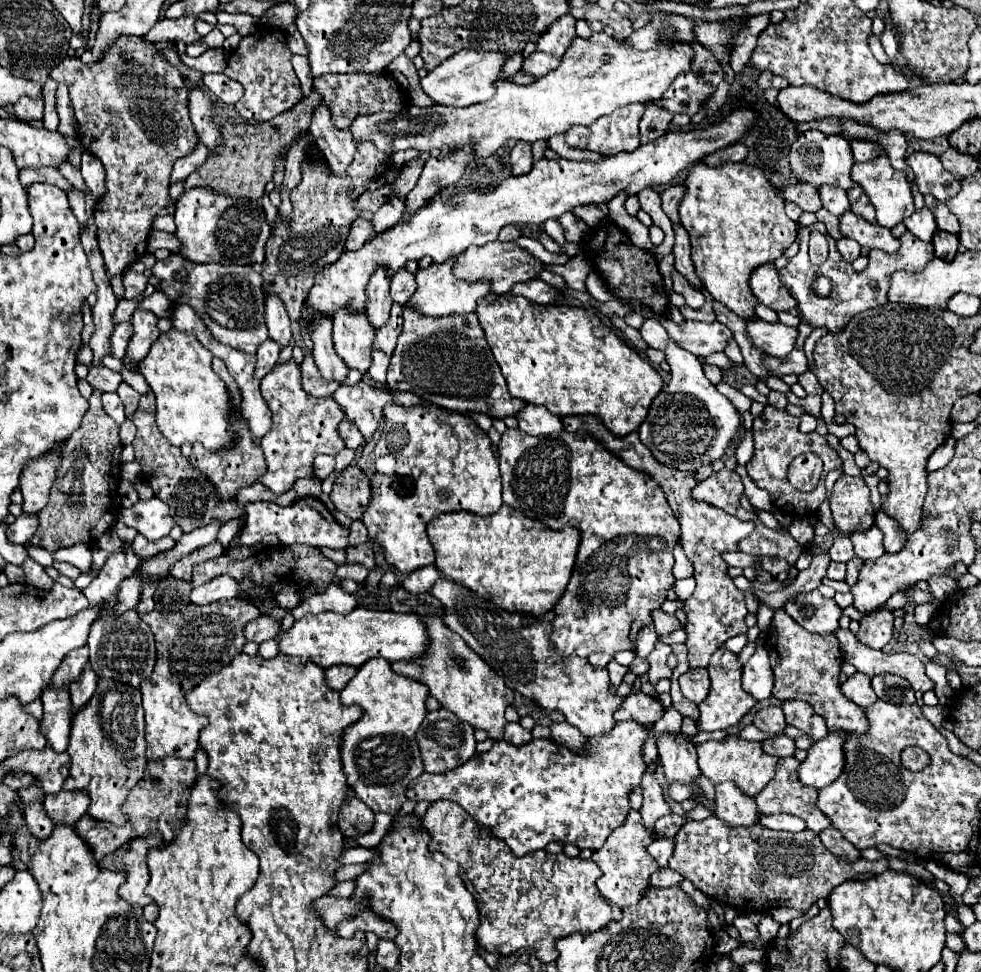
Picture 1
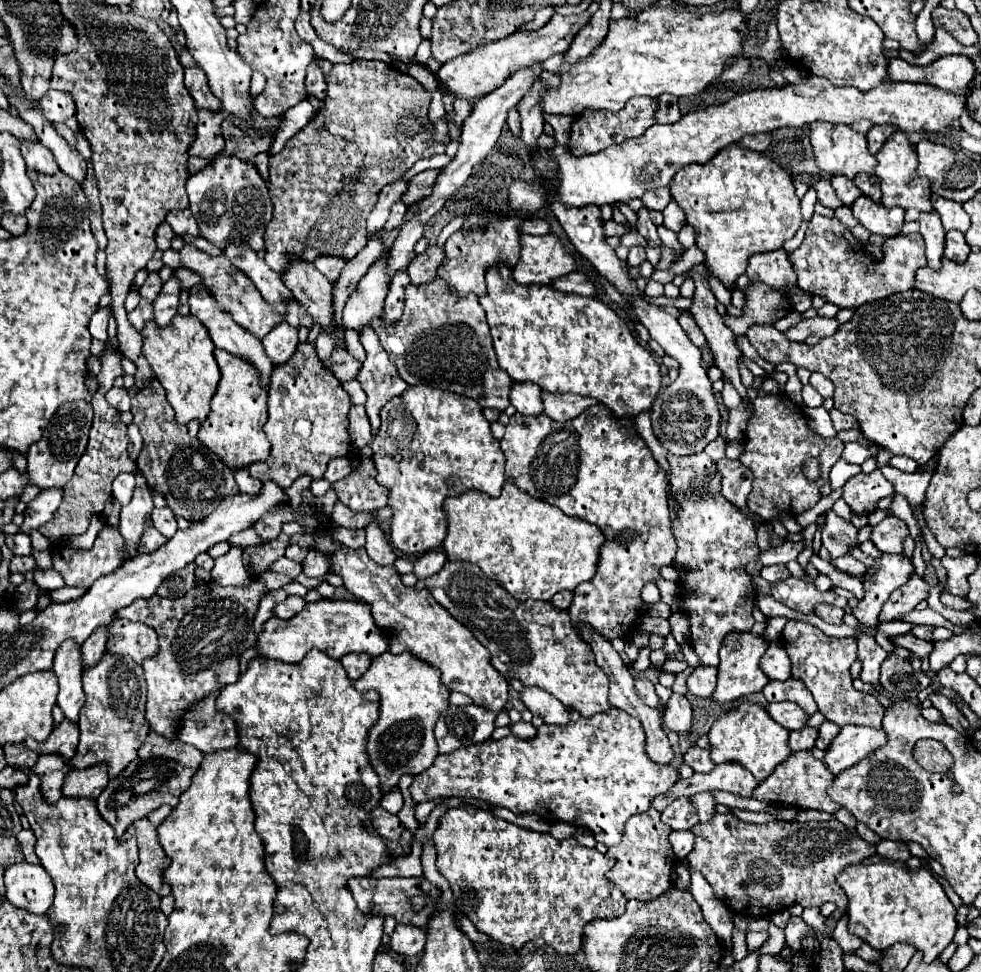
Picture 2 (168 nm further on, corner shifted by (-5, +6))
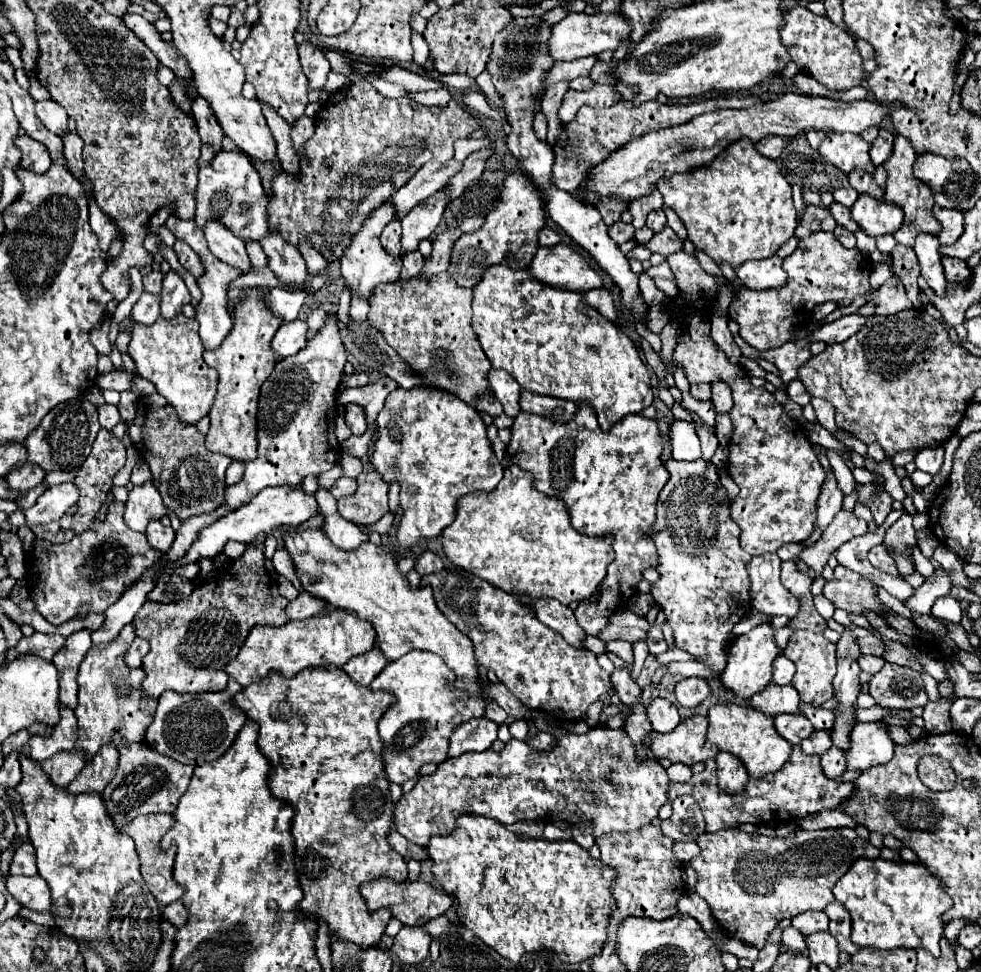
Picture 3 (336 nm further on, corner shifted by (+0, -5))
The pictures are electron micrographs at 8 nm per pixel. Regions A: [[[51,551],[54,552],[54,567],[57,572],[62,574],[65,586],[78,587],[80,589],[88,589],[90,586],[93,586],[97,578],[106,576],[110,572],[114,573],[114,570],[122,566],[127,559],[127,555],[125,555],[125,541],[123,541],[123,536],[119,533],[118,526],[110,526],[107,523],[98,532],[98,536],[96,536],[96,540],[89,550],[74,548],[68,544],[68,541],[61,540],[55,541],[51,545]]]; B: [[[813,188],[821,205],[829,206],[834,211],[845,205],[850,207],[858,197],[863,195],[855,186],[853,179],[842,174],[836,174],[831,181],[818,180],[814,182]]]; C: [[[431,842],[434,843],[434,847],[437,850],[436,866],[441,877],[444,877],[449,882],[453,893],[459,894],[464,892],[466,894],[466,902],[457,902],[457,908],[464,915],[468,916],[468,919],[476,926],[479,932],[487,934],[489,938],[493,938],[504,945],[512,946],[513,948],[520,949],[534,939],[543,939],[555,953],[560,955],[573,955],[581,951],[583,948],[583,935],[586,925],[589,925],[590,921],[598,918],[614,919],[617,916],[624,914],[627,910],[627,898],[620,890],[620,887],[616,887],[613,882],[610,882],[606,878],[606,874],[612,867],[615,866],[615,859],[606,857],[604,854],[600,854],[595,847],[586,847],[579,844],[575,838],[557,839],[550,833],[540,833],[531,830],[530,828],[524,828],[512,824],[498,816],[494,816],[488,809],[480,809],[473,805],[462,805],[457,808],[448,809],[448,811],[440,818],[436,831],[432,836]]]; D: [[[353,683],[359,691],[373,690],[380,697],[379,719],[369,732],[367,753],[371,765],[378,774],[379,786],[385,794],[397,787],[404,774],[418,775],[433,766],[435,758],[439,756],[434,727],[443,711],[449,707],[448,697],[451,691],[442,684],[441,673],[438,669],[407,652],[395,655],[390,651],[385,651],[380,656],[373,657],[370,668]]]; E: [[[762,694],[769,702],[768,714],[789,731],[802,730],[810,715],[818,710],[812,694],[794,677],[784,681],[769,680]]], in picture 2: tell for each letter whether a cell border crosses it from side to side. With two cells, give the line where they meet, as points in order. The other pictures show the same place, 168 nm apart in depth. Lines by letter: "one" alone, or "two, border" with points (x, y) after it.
A: one
B: two, border (831, 181), (830, 185), (834, 193), (845, 204)
C: one
D: one
E: two, border (769, 703), (788, 700), (800, 706), (809, 715)

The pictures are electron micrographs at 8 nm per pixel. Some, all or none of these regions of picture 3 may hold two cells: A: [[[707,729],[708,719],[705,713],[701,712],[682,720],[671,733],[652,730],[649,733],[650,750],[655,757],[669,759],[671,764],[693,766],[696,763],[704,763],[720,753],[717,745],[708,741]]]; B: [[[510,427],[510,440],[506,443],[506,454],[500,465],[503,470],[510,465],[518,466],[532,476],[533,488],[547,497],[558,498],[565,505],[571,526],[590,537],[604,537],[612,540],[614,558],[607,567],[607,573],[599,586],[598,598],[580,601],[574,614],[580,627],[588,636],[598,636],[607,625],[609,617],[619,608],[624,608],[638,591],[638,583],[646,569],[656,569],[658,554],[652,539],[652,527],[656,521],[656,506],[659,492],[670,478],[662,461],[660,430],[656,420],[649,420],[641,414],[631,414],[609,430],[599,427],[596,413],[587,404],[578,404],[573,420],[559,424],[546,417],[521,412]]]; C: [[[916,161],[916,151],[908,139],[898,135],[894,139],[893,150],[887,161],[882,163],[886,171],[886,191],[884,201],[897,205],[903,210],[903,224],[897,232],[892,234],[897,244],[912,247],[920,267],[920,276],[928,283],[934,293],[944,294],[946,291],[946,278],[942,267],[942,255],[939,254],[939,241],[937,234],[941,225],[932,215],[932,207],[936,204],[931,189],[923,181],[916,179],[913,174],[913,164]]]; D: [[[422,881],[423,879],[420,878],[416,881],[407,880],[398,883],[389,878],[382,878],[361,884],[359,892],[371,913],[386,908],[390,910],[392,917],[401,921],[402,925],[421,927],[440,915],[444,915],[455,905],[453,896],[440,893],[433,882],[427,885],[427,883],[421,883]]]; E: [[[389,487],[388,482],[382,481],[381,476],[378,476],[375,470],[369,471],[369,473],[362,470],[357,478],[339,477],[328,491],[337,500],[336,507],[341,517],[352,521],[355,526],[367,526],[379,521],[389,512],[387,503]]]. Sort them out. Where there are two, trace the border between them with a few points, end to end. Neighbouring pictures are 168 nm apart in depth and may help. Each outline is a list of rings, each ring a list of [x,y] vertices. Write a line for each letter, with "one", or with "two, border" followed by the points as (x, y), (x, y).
A: one
B: one
C: two, border (935, 236), (928, 232), (919, 232), (915, 236), (912, 248)
D: one
E: two, border (356, 478), (356, 488), (348, 495), (341, 496), (337, 500)

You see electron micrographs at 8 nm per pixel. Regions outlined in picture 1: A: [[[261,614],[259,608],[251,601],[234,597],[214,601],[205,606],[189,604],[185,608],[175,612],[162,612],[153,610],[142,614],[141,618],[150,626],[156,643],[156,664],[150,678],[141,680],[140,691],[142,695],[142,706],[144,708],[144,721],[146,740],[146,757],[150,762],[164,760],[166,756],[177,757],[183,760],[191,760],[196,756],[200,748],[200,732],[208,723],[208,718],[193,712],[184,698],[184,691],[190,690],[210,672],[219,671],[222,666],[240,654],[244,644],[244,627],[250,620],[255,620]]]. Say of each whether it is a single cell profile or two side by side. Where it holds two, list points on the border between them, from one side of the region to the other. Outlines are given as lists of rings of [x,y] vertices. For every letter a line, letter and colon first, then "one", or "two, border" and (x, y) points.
A: one

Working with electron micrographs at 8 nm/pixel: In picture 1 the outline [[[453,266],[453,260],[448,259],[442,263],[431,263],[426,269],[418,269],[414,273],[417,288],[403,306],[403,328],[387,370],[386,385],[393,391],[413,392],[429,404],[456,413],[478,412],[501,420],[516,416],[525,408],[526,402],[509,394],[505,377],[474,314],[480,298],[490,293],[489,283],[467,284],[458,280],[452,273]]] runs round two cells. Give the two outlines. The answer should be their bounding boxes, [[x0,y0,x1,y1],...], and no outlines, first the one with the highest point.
[[404,259,490,318],[386,306,525,420]]

